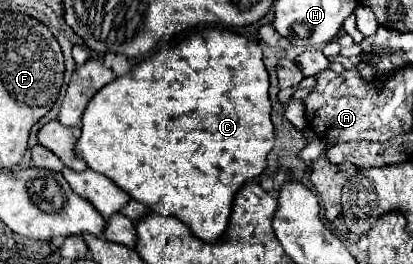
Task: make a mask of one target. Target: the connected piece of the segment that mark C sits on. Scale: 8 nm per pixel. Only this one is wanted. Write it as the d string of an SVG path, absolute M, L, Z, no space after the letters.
M206 28L190 34L182 44L156 52L136 64L130 74L106 84L84 110L76 156L152 212L176 216L202 242L216 242L228 226L230 204L238 188L266 168L266 156L274 144L270 110L268 72L260 46L230 29Z

